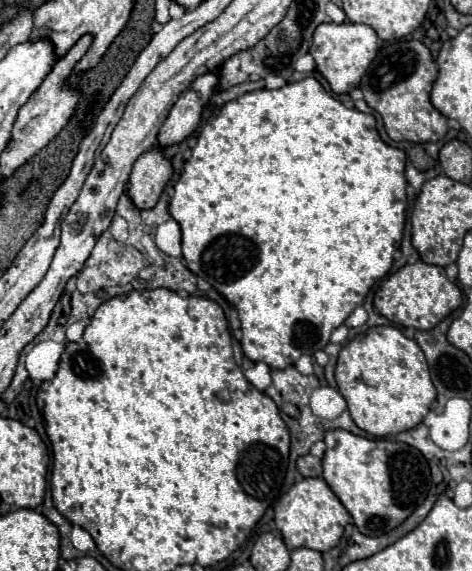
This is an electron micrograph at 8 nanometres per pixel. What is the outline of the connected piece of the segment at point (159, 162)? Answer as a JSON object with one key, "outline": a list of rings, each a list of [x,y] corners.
{"outline":[[[155,146],[153,150],[145,152],[133,164],[133,172],[129,176],[127,194],[133,206],[139,210],[151,210],[157,204],[171,174],[171,162],[165,160],[161,148]]]}

